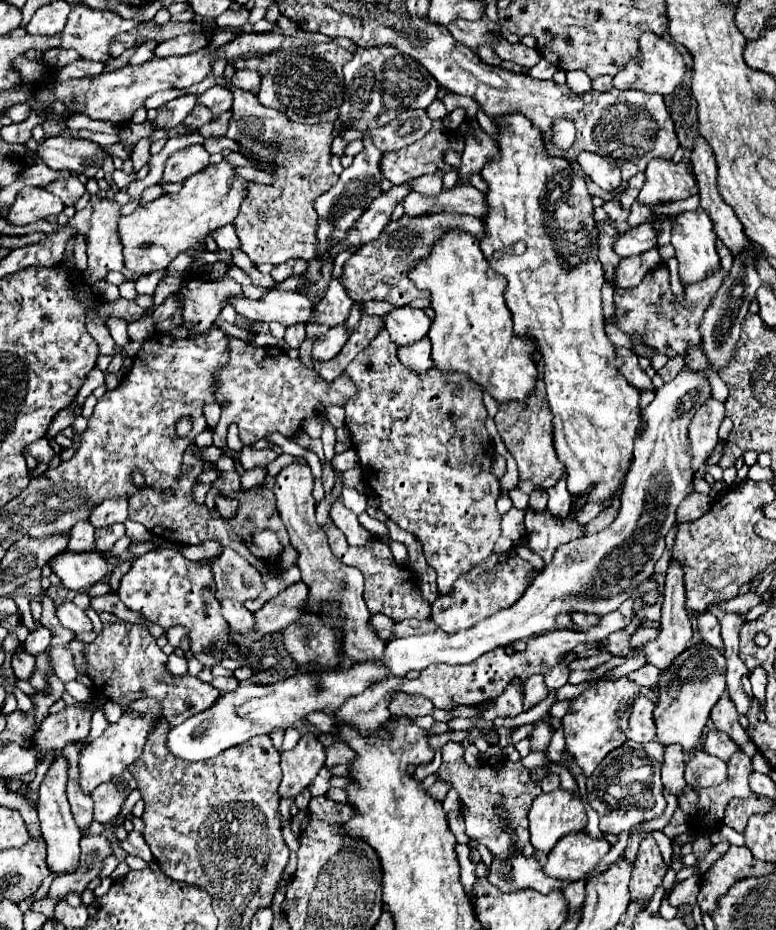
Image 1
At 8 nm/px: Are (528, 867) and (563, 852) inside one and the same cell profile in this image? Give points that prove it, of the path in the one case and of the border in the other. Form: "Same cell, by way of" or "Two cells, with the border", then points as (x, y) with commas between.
Two cells, with the border (541, 860), (543, 870), (545, 871), (545, 874), (547, 876), (550, 876), (552, 879), (562, 880), (564, 883), (566, 883)

